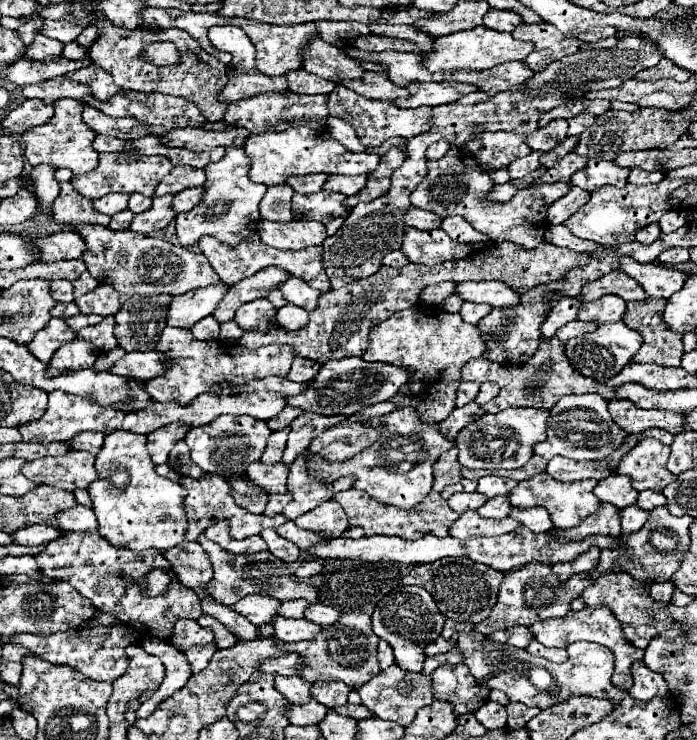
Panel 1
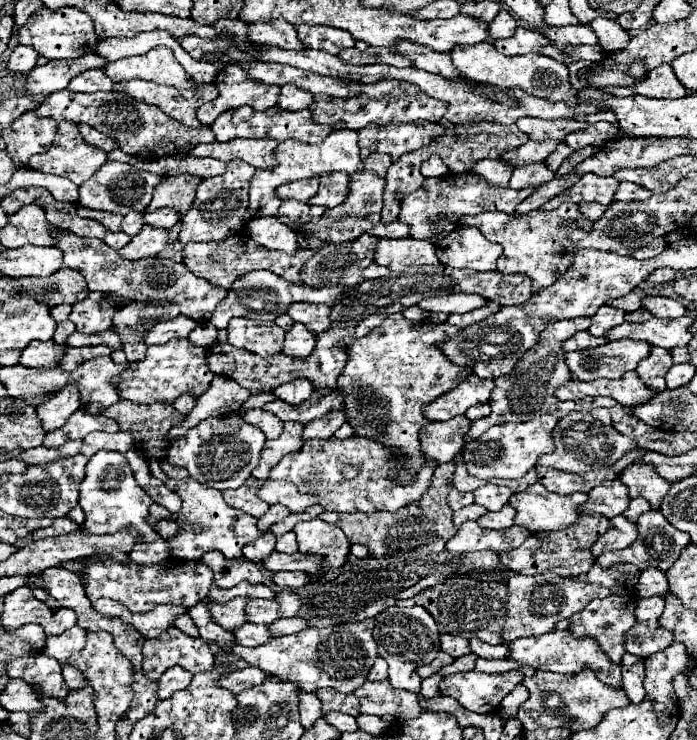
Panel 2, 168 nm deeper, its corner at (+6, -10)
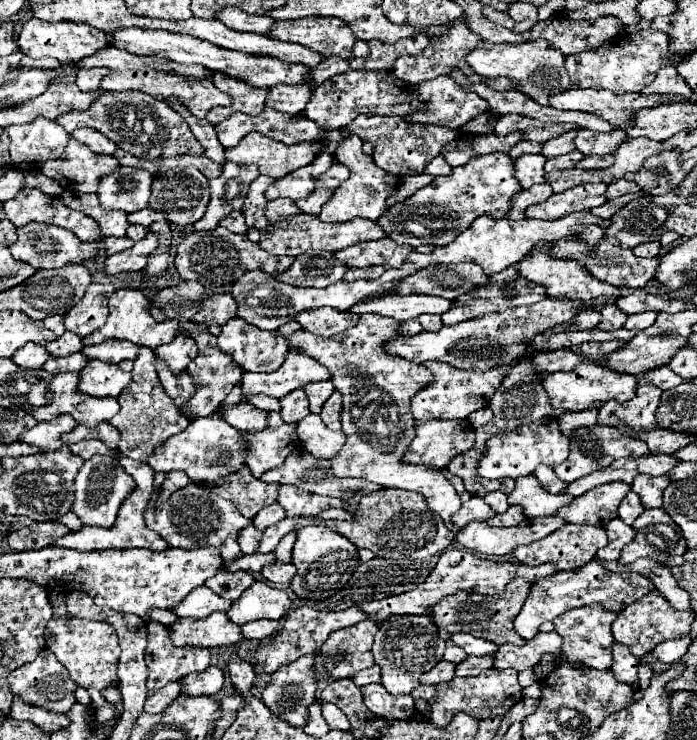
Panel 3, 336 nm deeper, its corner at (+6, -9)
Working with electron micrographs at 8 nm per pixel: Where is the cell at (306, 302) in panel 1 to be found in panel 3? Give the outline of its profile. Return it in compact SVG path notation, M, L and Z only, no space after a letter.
M307 309L305 313L299 313L295 321L309 333L331 337L337 333L343 333L345 329L357 325L359 315L349 311L337 311L337 309Z

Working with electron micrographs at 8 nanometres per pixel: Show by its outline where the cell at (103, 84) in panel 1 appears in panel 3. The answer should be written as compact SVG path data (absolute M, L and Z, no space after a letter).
M87 69L87 71L79 71L77 73L77 79L75 79L75 85L85 91L85 93L93 93L101 87L101 79L109 73L109 69Z

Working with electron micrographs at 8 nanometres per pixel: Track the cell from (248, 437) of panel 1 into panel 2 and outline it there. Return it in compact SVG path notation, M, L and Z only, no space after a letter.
M219 414L213 418L201 420L195 428L187 430L185 436L179 436L171 442L171 448L165 454L165 460L173 466L181 466L203 486L215 490L237 488L245 484L253 468L259 464L259 454L265 444L265 434L255 426L241 422L239 414Z

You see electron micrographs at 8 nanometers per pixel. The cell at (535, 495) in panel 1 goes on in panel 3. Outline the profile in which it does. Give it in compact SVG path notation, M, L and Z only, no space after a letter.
M535 475L519 477L513 493L509 495L509 505L523 507L527 519L557 515L557 511L569 505L571 501L573 497L569 497L567 493L561 493L561 495L547 493Z

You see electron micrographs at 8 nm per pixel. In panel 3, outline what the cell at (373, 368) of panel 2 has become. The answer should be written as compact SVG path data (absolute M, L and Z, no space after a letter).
M367 313L361 315L355 327L329 339L301 329L287 337L287 341L289 347L303 349L309 357L325 365L335 389L343 395L341 431L347 435L347 443L331 461L333 475L361 477L383 487L421 493L427 505L435 513L439 513L439 517L445 521L445 525L449 525L451 531L455 531L451 515L461 507L461 501L453 485L443 477L439 469L401 461L405 449L415 437L415 419L409 413L409 401L417 391L425 389L425 385L431 385L431 373L425 365L385 353L387 341L391 341L393 337L403 337L399 329L401 323L393 321L391 317L377 317L373 313Z

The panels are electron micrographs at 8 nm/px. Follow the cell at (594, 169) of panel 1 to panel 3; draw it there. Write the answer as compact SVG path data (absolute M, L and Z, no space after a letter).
M605 183L575 185L573 189L567 189L565 193L551 195L545 203L529 205L525 215L533 217L533 219L557 219L557 217L569 215L573 211L587 211L587 209L603 205L607 201L605 191L607 191Z

